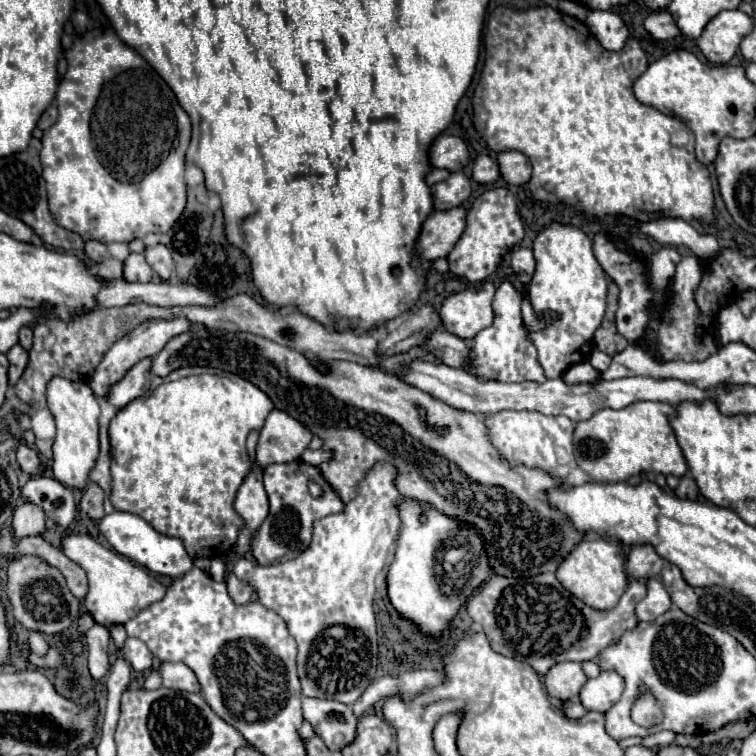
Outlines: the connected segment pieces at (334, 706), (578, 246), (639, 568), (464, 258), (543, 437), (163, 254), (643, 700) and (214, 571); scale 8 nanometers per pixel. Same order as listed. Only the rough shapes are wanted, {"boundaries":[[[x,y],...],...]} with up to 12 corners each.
{"boundaries":[[[302,698],[302,714],[330,750],[356,740],[348,704]],[[552,222],[534,240],[530,332],[548,378],[588,360],[606,272],[586,232]],[[634,544],[628,578],[658,576],[666,560],[650,544]],[[508,188],[476,198],[450,272],[486,280],[524,238]],[[496,412],[484,420],[512,464],[564,480],[578,468],[566,416]],[[162,244],[146,248],[150,268],[160,280],[170,280],[174,262]],[[642,690],[632,704],[632,720],[656,726],[664,720],[654,694]],[[222,558],[212,560],[210,576],[222,582],[226,564]]]}

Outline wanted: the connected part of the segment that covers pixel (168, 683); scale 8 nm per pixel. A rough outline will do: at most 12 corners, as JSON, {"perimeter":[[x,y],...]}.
{"perimeter":[[162,662],[162,686],[200,692],[196,674],[180,662]]}

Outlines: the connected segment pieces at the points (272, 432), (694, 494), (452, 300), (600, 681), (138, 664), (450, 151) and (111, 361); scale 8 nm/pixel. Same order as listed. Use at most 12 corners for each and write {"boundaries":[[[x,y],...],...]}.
{"boundaries":[[[272,410],[256,444],[256,466],[292,462],[312,432]],[[690,472],[680,478],[674,492],[684,500],[698,500],[700,494]],[[494,284],[448,296],[444,328],[472,340],[492,324]],[[602,670],[582,686],[586,710],[608,712],[624,690],[618,672]],[[128,638],[122,654],[136,672],[152,668],[142,640]],[[438,136],[430,148],[430,164],[450,172],[470,162],[458,136]],[[184,318],[136,326],[104,354],[88,382],[96,398],[136,362],[156,356]]]}

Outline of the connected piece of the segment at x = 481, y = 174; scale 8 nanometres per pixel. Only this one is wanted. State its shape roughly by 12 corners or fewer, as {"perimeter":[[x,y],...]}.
{"perimeter":[[478,156],[472,178],[478,184],[492,184],[500,168],[490,156]]}

